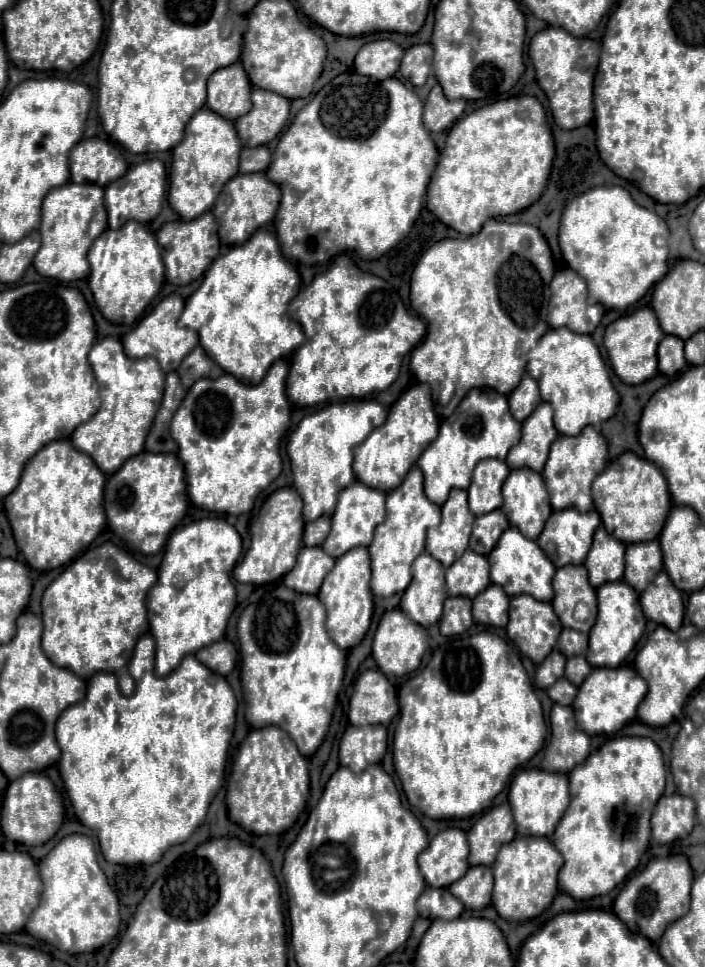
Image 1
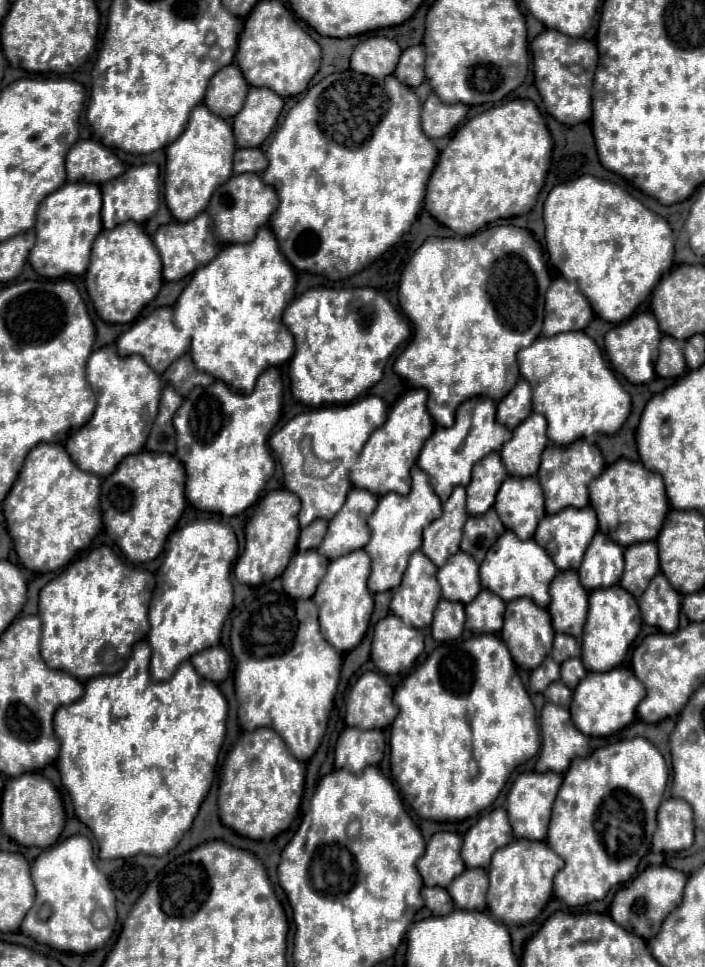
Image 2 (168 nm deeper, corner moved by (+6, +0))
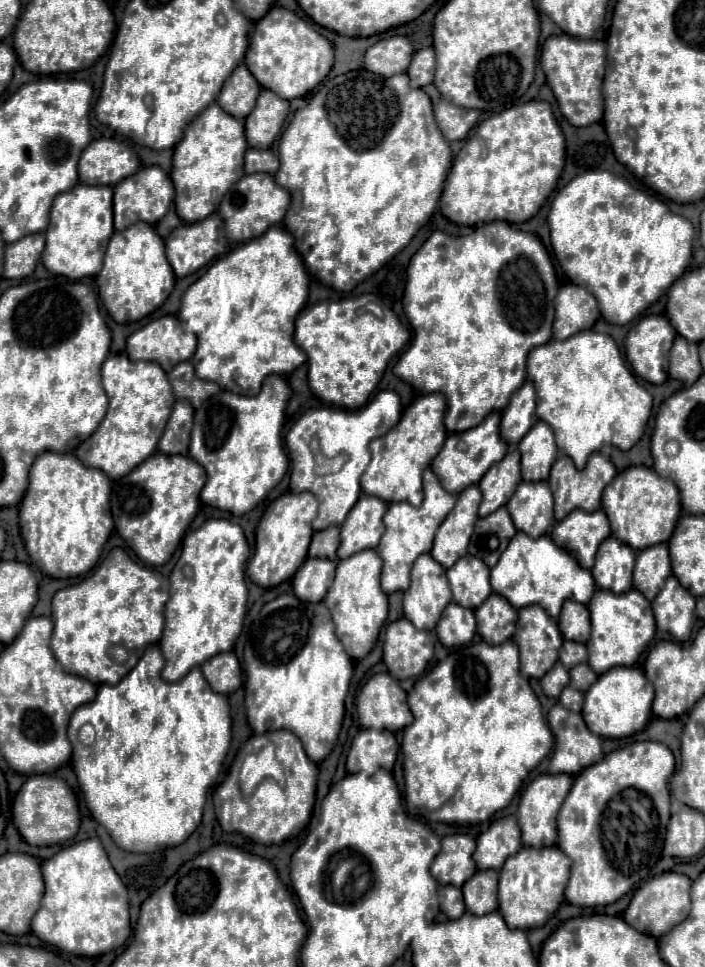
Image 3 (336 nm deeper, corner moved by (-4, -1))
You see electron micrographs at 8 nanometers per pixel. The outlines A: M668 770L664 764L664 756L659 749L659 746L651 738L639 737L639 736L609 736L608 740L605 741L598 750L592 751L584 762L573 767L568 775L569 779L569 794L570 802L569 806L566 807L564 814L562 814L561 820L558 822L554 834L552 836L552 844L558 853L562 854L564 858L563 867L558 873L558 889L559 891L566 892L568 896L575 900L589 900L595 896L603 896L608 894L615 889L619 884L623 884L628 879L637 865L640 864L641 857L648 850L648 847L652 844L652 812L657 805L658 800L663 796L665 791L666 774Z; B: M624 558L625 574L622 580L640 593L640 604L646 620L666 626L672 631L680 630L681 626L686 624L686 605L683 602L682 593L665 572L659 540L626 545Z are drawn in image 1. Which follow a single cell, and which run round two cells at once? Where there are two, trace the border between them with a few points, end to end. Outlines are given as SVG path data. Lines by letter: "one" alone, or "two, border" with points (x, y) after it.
A: one
B: two, border (663, 569), (651, 581), (641, 593)

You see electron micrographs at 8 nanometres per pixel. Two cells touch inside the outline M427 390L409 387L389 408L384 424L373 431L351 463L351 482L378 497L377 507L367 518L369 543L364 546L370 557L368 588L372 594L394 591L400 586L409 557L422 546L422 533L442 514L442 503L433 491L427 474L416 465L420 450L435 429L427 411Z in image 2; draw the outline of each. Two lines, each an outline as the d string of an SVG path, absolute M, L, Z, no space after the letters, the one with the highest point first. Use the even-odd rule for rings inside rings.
M409 387L389 408L384 424L373 431L360 453L351 463L351 482L355 488L365 488L380 497L390 492L407 494L411 486L411 467L416 465L420 450L435 429L427 411L427 390Z
M414 465L411 467L410 475L409 493L390 492L378 497L375 511L367 518L370 540L364 546L364 550L371 560L368 588L372 594L394 591L400 586L409 557L422 546L423 529L442 514L441 500L433 491L427 474L419 466Z

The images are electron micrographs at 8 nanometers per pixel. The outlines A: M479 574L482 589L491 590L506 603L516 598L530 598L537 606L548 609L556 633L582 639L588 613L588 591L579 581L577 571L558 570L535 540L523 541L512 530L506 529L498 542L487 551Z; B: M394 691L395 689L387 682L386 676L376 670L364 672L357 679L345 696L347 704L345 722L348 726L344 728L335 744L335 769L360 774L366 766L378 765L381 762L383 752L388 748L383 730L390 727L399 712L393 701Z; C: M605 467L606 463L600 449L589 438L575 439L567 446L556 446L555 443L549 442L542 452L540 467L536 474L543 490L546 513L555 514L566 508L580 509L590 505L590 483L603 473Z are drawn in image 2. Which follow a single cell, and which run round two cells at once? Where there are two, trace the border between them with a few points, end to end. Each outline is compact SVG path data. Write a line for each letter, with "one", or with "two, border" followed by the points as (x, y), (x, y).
A: two, border (558, 570), (548, 586), (548, 608)
B: two, border (347, 726), (380, 728), (382, 730)
C: one

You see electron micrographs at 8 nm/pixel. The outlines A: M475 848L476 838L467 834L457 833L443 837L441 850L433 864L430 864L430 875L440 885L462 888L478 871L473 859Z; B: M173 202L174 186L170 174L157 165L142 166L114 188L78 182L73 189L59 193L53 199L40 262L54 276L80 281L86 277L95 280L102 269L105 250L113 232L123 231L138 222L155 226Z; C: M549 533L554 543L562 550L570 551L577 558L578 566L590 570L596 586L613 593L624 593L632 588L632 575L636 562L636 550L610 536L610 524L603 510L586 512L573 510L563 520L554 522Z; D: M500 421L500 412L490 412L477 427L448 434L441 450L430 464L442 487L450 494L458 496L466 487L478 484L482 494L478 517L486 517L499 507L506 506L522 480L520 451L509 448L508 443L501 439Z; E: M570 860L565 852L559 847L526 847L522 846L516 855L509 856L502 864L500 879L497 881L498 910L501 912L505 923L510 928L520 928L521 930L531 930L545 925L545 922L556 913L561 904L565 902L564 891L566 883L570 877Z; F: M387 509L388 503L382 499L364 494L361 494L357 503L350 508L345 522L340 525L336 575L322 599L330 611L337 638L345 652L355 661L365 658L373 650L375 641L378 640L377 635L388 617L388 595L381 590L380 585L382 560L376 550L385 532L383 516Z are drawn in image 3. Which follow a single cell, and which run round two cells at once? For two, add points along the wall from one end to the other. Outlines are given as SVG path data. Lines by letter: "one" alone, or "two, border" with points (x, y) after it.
A: one
B: two, border (113, 188), (112, 212), (113, 228), (115, 230)
C: two, border (610, 536), (598, 546), (590, 570)
D: two, border (509, 448), (504, 457), (498, 460), (478, 480), (478, 483)
E: one
F: two, border (375, 549), (364, 548), (338, 560)

